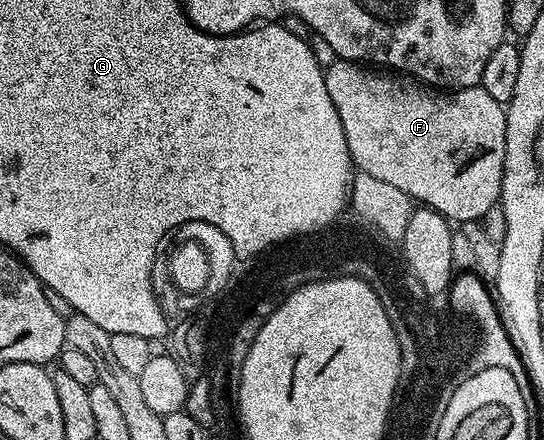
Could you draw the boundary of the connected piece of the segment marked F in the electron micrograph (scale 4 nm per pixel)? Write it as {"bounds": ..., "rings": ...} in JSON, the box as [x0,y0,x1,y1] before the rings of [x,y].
{"bounds":[323,58,507,222],"rings":[[[335,58],[332,61],[323,74],[325,90],[329,90],[333,106],[337,106],[350,159],[359,172],[373,174],[373,178],[389,182],[397,186],[397,190],[405,190],[412,201],[432,208],[452,222],[482,221],[483,215],[499,204],[505,170],[507,114],[504,105],[493,102],[493,98],[478,86],[442,92],[403,74],[383,70],[378,76],[375,73],[378,71],[354,60]]]}

